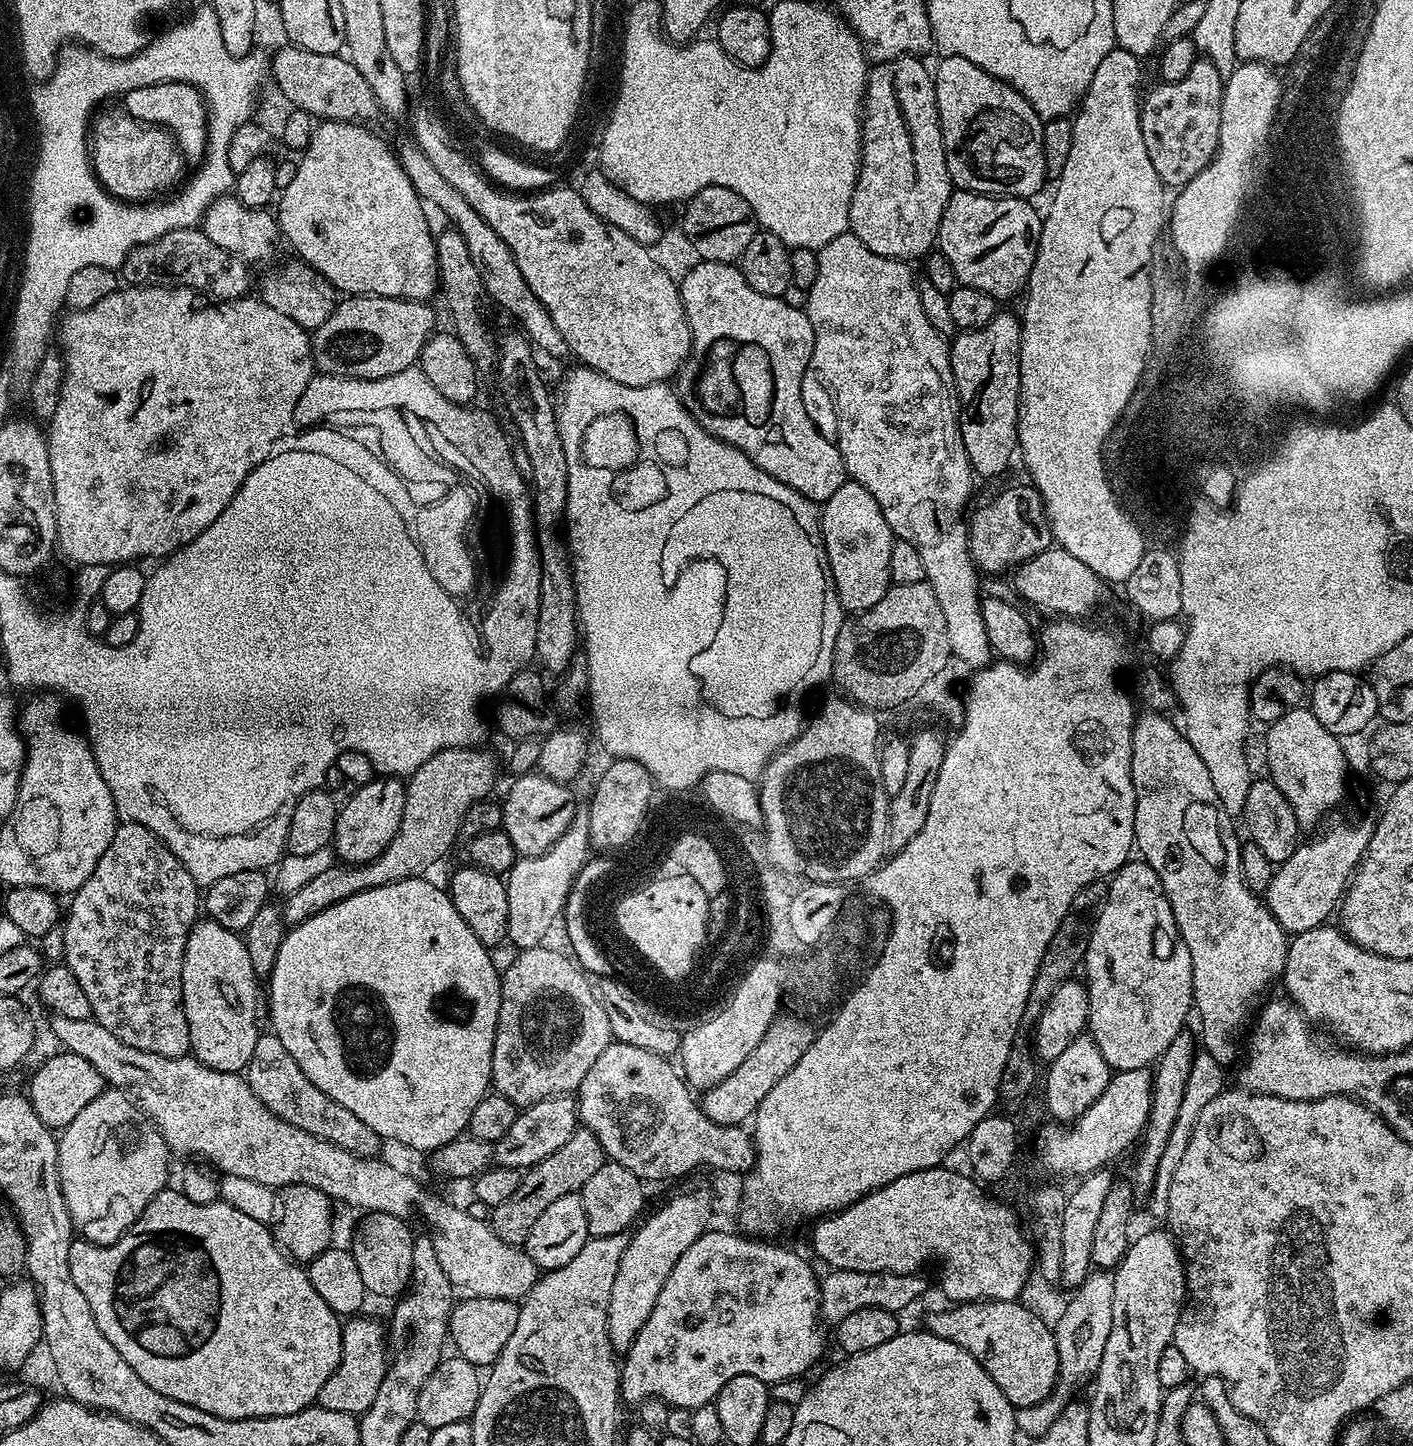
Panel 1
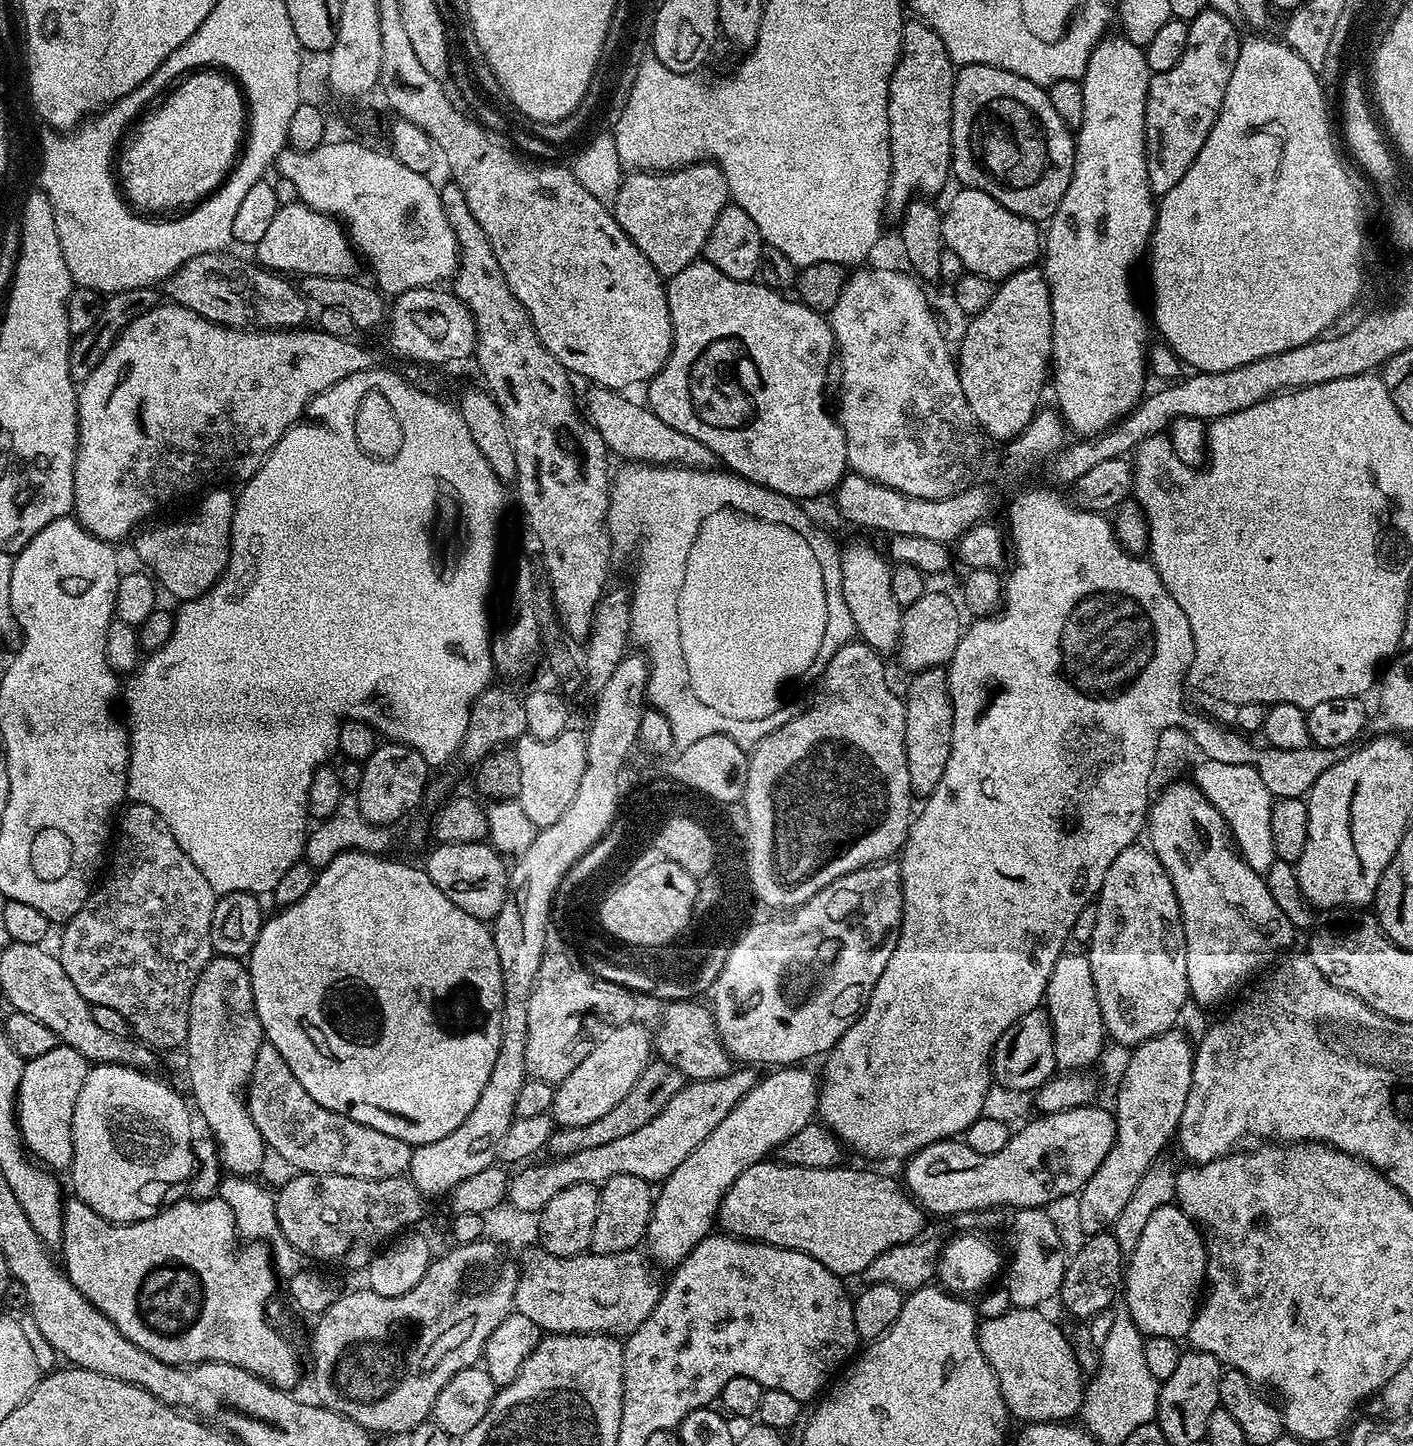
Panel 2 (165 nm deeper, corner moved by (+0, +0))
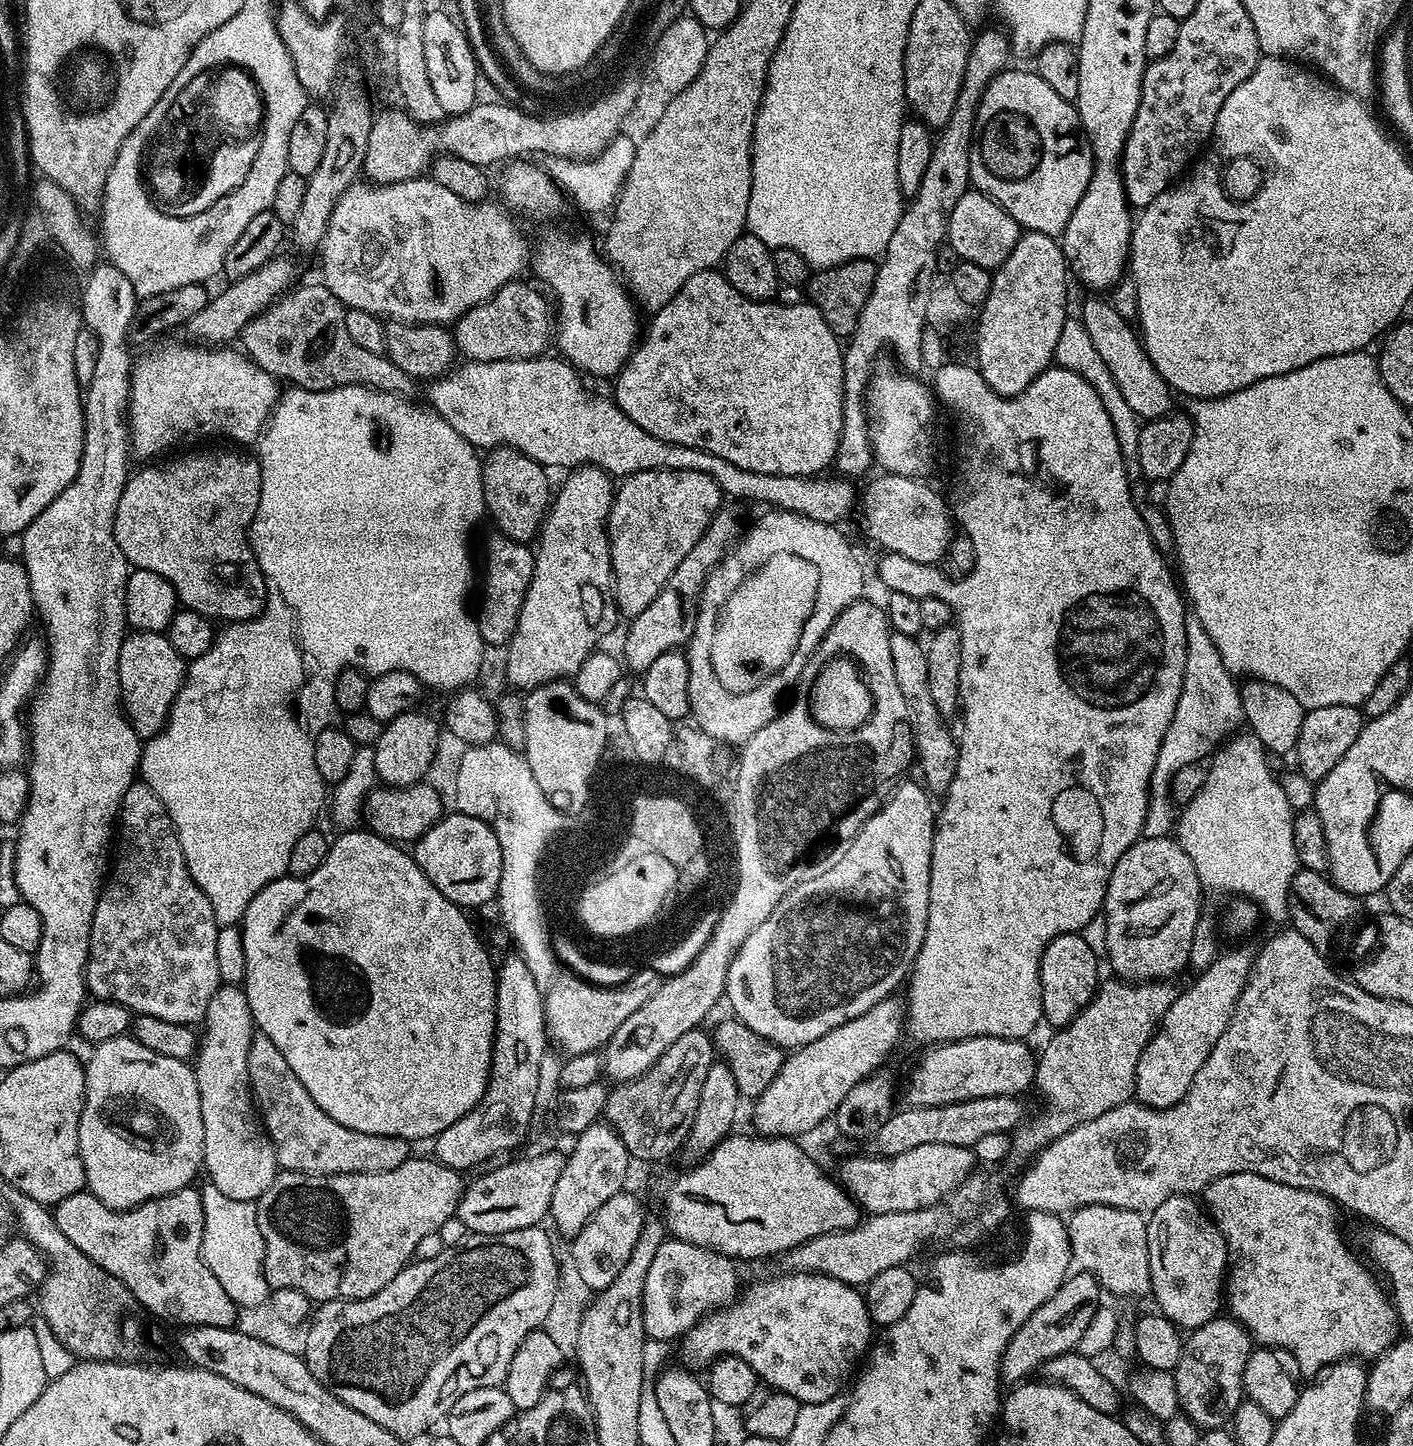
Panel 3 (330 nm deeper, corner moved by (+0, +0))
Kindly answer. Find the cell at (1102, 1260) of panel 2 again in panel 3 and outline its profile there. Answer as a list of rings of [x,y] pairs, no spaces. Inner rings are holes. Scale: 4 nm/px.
[[[1075,1273],[1065,1277],[1062,1286],[1058,1288],[1040,1306],[1030,1314],[1029,1318],[1015,1332],[1014,1338],[1008,1340],[1000,1359],[1000,1377],[1009,1384],[1017,1384],[1031,1377],[1043,1364],[1054,1357],[1073,1351],[1082,1333],[1090,1326],[1090,1321],[1096,1313],[1102,1289],[1097,1280],[1088,1273]]]

